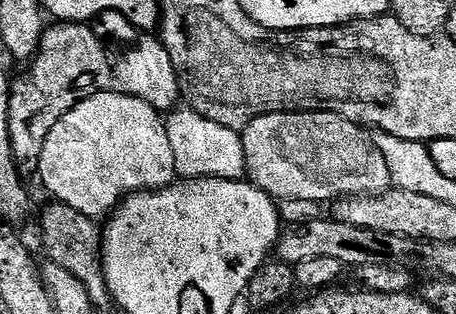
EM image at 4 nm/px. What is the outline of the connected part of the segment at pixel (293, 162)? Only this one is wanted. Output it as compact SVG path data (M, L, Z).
M320 110L264 114L251 119L240 131L240 136L248 181L274 200L286 198L289 202L329 204L339 198L350 198L356 194L384 194L390 189L389 169L370 135L358 123L347 120L342 114Z

